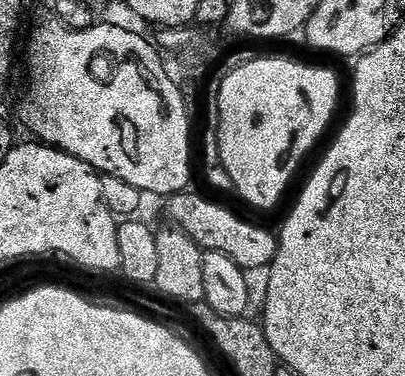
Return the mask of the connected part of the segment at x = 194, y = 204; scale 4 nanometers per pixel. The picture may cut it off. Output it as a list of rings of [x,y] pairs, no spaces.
[[[177,193],[167,200],[168,215],[175,226],[185,231],[204,251],[226,253],[245,273],[260,267],[271,268],[272,258],[276,256],[277,236],[256,223],[239,219],[232,211],[227,211],[220,203],[211,203],[200,195]]]

